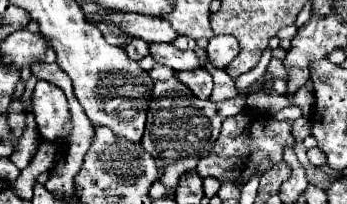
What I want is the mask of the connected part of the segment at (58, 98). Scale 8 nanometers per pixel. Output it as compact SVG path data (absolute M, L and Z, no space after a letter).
M38 81L32 93L32 109L40 137L50 143L68 143L72 131L72 117L62 89L48 81Z

